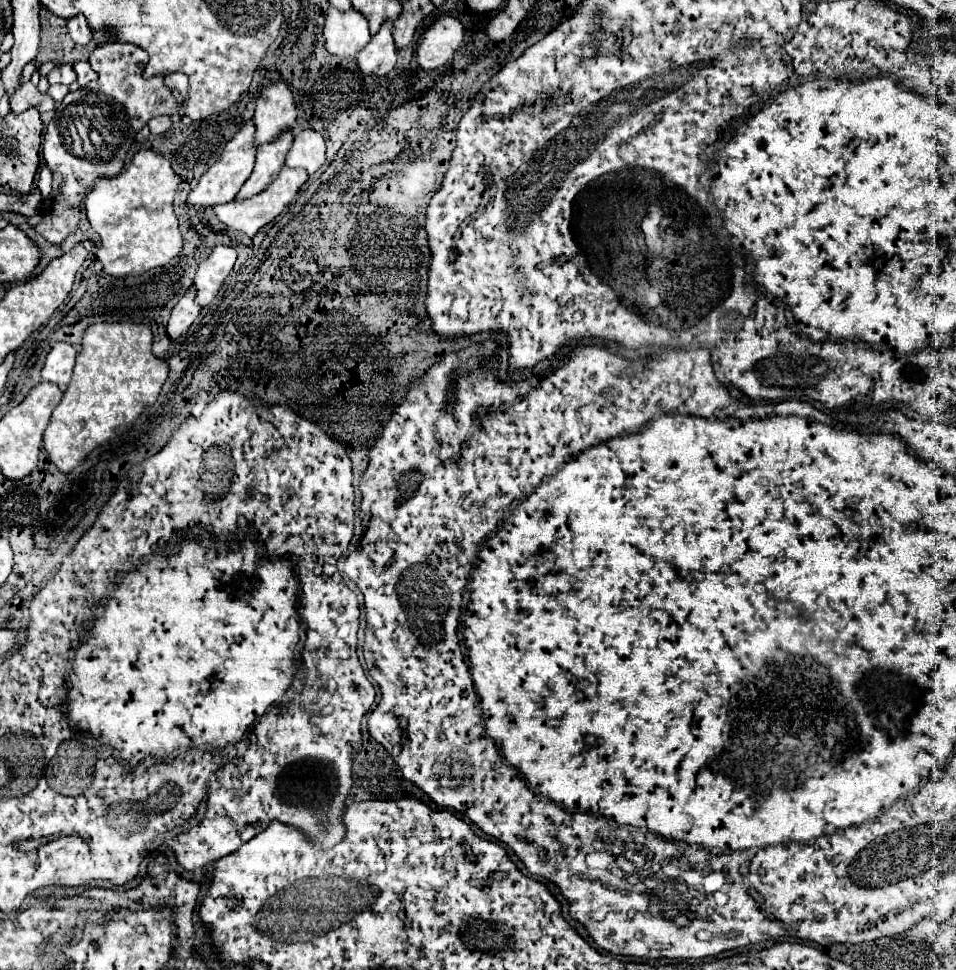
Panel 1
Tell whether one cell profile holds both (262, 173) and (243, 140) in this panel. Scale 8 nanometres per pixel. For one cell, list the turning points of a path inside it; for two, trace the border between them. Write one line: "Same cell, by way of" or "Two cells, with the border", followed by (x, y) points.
Two cells, with the border (235, 199), (243, 184), (247, 182), (249, 176), (253, 173), (257, 147)

